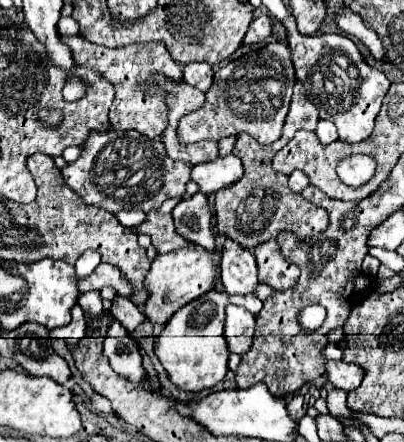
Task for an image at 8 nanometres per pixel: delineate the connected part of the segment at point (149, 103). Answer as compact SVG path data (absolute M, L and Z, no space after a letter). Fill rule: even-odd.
M64 35L62 41L66 45L70 45L74 61L78 65L100 71L100 75L108 83L114 85L116 97L114 97L114 103L110 107L112 129L122 129L122 131L136 129L146 137L158 137L162 133L162 127L166 127L166 103L162 103L162 99L158 99L158 95L146 95L146 91L142 91L142 87L140 87L142 79L146 79L146 75L150 75L150 71L162 71L168 79L182 81L182 69L170 57L170 53L168 53L168 49L162 41L152 41L152 43L146 43L146 45L134 43L134 45L114 47L114 49L94 45L80 35L76 35L76 37Z

